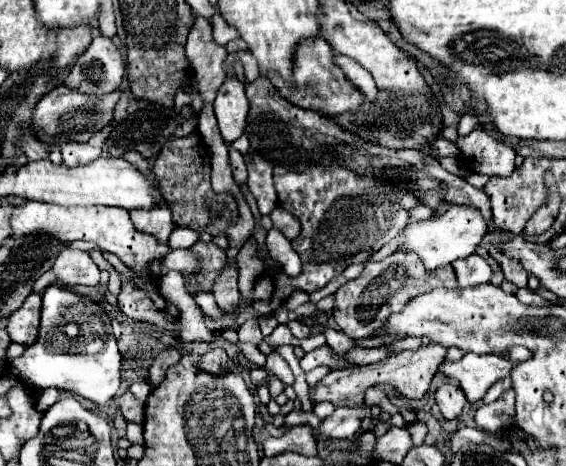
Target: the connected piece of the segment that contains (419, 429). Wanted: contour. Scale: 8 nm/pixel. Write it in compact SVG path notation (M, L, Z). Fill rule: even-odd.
M412 421L412 423L406 423L406 429L412 433L412 435L416 435L416 445L422 445L424 443L424 437L428 435L428 427L426 427L426 423L422 423L422 421Z

